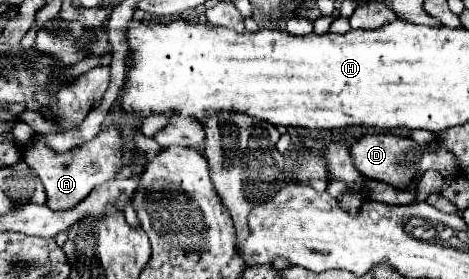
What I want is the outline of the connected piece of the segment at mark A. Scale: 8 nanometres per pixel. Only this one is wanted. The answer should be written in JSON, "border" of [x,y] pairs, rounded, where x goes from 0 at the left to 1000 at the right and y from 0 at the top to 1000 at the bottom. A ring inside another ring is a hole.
{"border":[[[235,459],[226,473],[205,480],[192,509],[183,509],[171,530],[158,530],[141,552],[115,552],[94,509],[68,495],[47,530],[47,566],[90,645],[90,659],[98,674],[98,703],[102,703],[102,738],[111,753],[128,760],[128,753],[149,753],[154,738],[166,738],[205,659],[243,645],[247,616],[260,602],[260,566],[256,566],[260,523],[264,516],[256,502],[252,466]]]}

